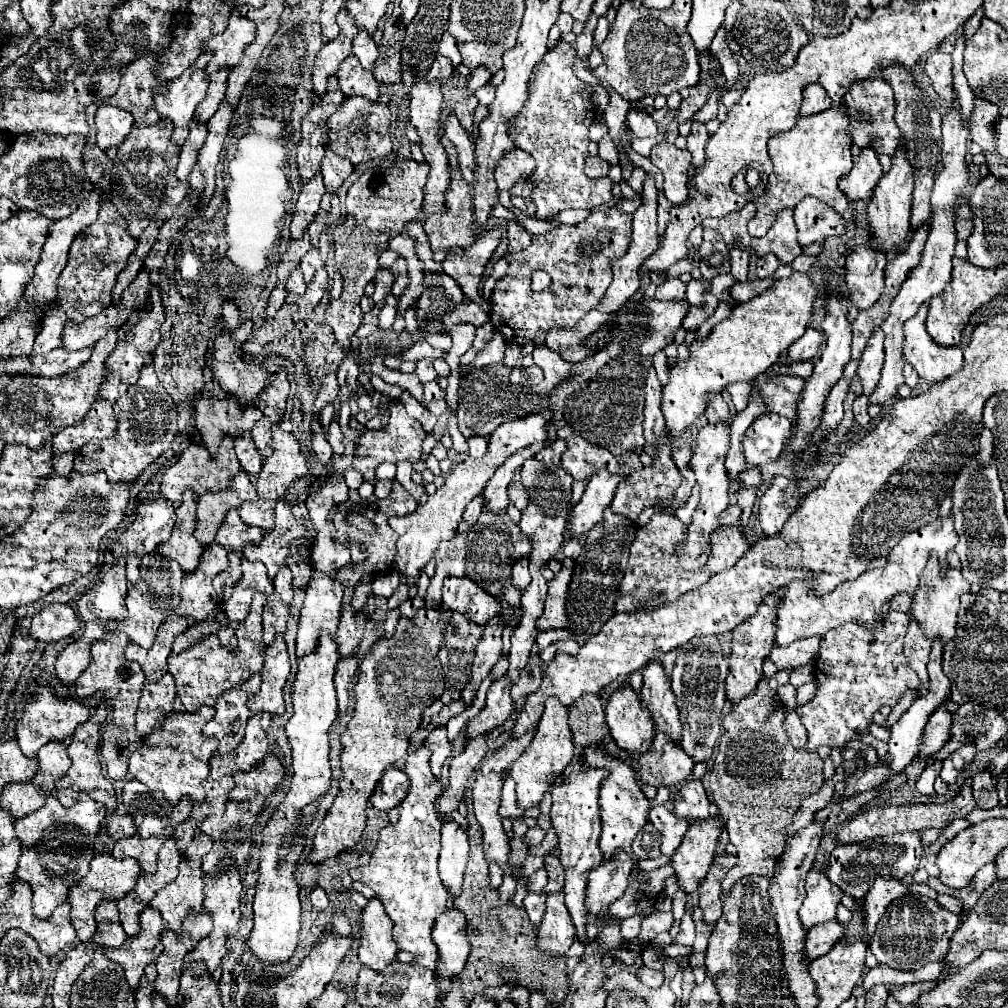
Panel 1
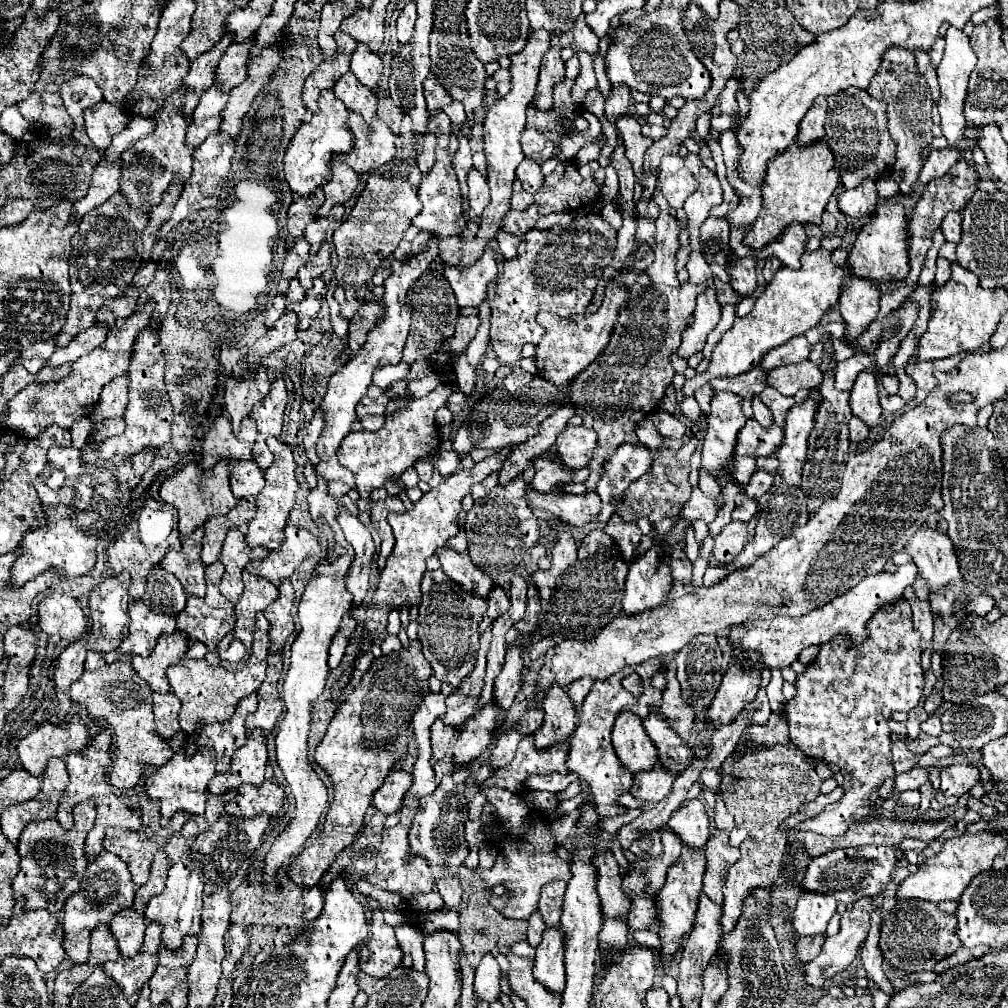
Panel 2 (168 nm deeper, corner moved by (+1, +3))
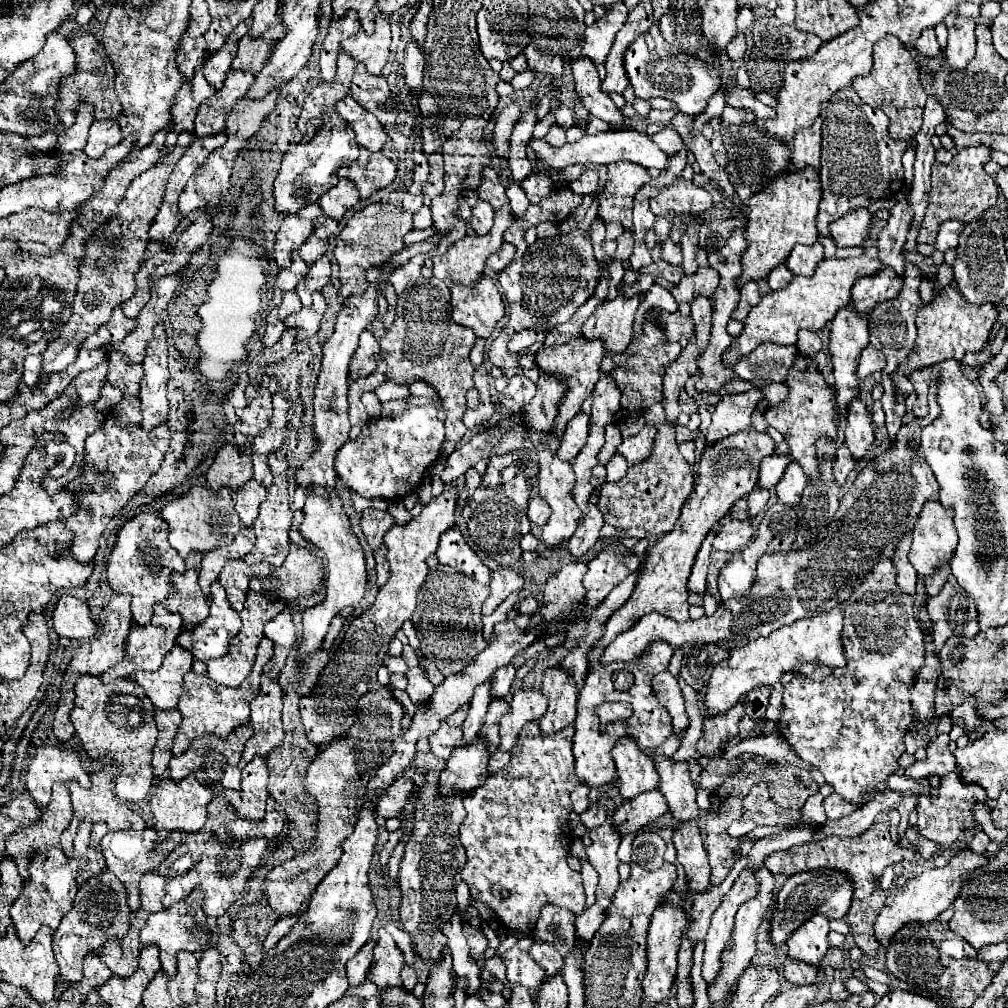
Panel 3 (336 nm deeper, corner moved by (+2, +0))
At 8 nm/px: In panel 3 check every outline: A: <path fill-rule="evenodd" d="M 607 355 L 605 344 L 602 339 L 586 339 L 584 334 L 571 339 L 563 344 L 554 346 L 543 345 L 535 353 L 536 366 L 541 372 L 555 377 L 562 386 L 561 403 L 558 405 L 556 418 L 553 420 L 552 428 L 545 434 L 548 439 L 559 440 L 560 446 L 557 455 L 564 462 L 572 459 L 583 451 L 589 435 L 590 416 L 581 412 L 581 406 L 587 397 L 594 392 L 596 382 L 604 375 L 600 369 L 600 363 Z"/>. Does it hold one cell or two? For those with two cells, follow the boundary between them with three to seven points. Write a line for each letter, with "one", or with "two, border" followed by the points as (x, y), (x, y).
A: two, border (580, 412), (564, 427), (560, 440)

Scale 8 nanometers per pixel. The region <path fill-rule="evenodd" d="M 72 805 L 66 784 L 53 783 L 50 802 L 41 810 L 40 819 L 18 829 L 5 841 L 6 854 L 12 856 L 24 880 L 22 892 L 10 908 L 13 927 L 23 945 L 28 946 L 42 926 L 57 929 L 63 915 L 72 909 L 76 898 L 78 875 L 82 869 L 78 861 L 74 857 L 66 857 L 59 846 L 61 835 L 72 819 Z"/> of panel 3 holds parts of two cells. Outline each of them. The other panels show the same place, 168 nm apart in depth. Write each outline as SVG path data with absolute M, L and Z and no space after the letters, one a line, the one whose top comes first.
M53 783L50 802L41 810L41 817L37 821L28 823L18 829L13 835L9 835L5 841L6 854L11 855L16 863L23 880L29 877L28 866L31 855L36 850L44 850L46 846L59 846L62 833L67 829L72 819L72 799L70 791L64 783Z
M46 846L44 850L32 853L28 866L29 877L24 880L21 894L13 901L10 908L13 927L23 945L30 944L40 927L57 929L58 924L72 909L72 903L78 891L80 865L74 857L66 857L61 846Z

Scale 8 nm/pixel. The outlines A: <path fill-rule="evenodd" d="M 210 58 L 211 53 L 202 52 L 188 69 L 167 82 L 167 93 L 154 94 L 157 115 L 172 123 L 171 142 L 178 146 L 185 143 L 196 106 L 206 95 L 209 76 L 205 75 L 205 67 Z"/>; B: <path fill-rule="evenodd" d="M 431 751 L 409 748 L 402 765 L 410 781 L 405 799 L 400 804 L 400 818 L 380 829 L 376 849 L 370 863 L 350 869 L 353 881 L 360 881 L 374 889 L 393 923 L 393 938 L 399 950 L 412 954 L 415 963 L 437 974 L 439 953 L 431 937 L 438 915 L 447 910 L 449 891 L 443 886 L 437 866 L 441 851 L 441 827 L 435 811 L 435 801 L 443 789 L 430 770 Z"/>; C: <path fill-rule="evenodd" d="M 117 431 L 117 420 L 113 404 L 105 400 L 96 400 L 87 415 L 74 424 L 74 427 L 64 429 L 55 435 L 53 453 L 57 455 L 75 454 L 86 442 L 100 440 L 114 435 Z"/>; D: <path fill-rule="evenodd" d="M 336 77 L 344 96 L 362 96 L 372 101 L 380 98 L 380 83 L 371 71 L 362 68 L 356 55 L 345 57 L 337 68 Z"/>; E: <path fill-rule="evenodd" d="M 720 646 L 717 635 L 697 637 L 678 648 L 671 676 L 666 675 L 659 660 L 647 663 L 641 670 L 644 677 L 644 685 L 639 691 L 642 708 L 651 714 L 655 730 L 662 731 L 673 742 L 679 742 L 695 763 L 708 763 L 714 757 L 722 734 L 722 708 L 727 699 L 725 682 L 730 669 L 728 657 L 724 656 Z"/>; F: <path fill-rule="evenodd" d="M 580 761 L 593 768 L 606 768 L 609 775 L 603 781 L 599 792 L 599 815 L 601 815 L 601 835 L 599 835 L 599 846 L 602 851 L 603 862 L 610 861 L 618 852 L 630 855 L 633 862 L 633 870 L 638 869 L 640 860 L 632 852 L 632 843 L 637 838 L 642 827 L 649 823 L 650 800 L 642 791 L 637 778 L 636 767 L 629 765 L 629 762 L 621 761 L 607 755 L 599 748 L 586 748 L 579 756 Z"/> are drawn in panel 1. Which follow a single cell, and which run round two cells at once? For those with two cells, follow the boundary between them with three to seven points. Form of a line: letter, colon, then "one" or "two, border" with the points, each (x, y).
A: one
B: one
C: one
D: one
E: two, border (671, 676), (671, 691), (674, 695), (681, 724), (680, 742)
F: one

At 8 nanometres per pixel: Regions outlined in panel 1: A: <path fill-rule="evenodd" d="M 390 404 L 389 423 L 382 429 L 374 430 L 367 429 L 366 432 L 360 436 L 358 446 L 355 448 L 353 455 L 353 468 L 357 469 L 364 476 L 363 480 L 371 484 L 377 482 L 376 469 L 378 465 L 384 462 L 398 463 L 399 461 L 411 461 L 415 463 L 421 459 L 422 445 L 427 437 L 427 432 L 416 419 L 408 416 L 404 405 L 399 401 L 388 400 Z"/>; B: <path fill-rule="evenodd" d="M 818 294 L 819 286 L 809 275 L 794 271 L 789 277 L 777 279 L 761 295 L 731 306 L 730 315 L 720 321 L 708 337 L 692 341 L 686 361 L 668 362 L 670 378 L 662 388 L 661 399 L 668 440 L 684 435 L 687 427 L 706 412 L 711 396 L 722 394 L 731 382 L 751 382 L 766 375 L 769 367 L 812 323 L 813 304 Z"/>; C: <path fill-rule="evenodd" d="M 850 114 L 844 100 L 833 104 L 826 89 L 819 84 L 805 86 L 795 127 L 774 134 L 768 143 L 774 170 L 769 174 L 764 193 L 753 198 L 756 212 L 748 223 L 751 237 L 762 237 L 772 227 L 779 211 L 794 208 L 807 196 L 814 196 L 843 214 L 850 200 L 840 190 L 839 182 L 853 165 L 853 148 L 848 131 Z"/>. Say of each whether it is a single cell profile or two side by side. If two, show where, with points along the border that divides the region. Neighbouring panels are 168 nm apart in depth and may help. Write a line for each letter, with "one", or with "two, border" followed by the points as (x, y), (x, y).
A: one
B: one
C: two, border (833, 105), (813, 114), (799, 116)

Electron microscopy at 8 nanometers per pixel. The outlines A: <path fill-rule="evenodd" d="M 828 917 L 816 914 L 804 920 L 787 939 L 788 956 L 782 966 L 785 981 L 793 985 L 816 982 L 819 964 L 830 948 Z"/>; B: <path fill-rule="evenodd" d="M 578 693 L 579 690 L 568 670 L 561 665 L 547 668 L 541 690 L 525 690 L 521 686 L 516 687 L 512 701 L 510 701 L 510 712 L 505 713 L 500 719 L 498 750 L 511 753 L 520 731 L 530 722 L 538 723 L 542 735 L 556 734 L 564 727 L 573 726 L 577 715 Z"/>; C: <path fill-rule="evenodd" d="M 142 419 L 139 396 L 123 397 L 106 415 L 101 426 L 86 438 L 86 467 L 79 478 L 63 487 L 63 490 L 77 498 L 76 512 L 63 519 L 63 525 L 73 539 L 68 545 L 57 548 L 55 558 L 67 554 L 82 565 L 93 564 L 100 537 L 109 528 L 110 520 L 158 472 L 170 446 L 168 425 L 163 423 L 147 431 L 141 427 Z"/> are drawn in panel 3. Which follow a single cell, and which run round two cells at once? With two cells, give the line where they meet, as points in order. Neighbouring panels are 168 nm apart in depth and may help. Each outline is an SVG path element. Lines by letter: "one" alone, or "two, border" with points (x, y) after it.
A: two, border (788, 956), (799, 958), (818, 968)
B: two, border (541, 690), (547, 702), (546, 710), (538, 723)
C: one

